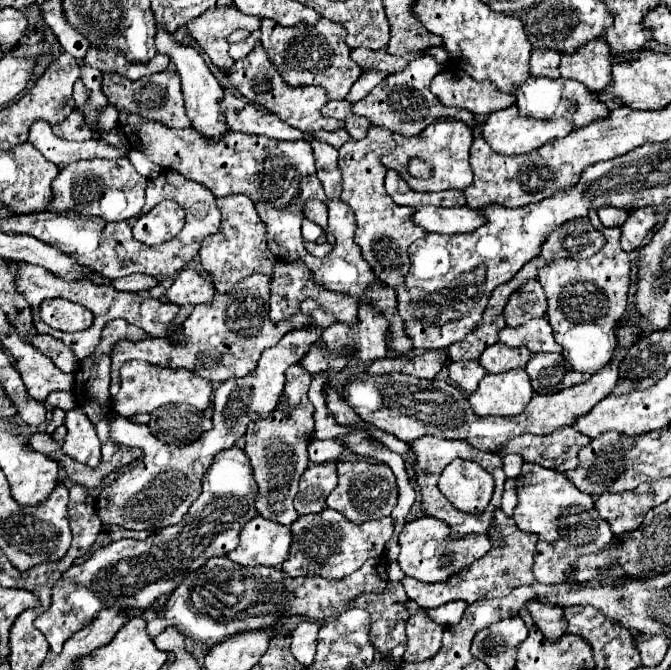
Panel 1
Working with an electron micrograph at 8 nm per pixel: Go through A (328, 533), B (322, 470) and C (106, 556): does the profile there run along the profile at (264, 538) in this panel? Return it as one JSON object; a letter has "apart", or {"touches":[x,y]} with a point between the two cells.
{"A":{"touches":[289,546]},"B":"apart","C":{"touches":[239,533]}}

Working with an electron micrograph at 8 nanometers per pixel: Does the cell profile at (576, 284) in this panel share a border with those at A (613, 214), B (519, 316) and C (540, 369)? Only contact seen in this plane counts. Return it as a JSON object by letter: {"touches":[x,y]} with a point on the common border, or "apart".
{"A":{"touches":[603,223]},"B":{"touches":[545,294]},"C":{"touches":[572,367]}}

